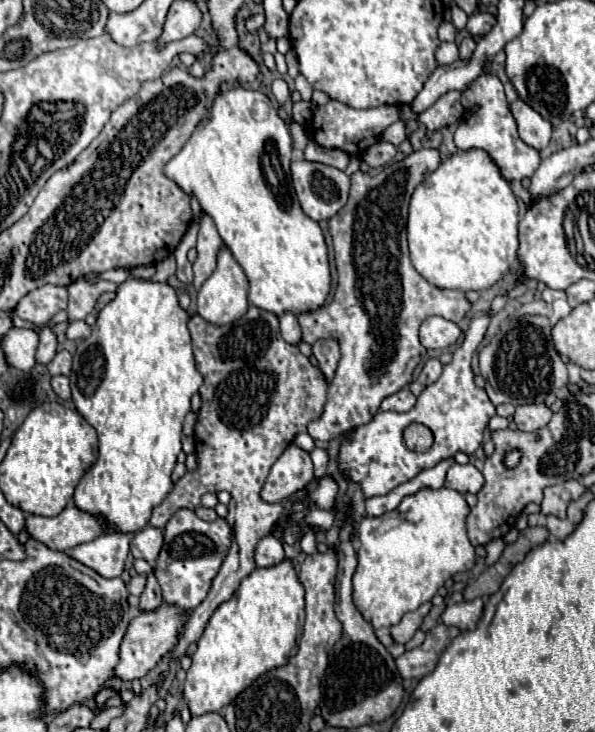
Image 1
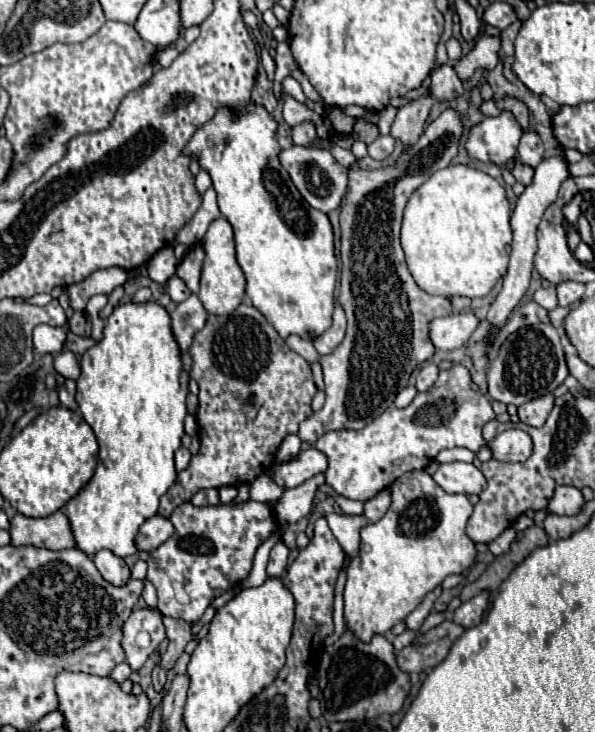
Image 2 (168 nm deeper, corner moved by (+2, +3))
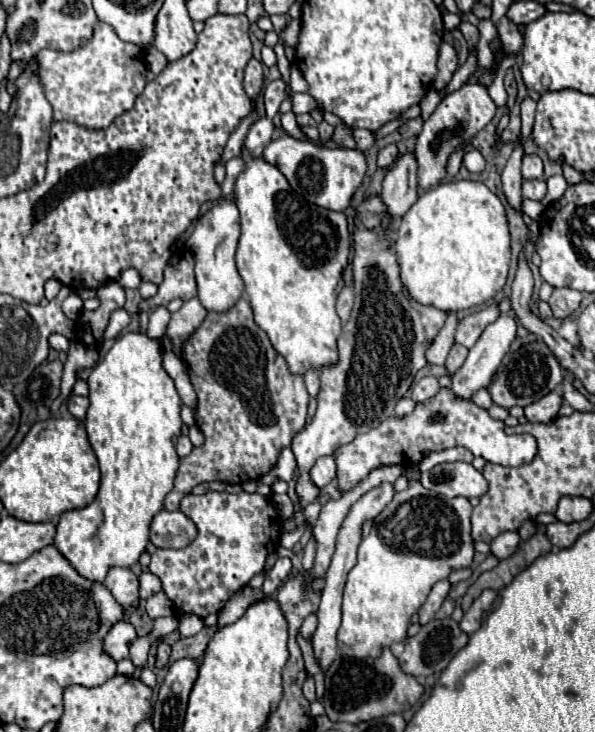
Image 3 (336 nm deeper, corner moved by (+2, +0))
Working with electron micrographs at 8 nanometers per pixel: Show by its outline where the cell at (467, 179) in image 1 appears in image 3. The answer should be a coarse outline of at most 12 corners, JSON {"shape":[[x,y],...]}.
{"shape":[[481,181],[419,195],[395,237],[421,305],[505,285],[511,237]]}

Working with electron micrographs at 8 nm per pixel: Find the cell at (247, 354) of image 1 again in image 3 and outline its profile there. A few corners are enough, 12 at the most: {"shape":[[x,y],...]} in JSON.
{"shape":[[239,299],[183,345],[205,443],[165,497],[265,475],[305,427],[303,377]]}

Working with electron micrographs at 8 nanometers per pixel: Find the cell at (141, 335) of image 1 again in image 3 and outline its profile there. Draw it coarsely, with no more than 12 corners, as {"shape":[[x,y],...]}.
{"shape":[[115,339],[89,379],[99,493],[53,545],[89,581],[131,567],[179,467],[163,345]]}

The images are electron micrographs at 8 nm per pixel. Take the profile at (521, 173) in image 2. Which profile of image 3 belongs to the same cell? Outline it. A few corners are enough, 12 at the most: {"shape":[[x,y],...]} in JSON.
{"shape":[[523,179],[521,193],[541,201],[547,193],[543,179]]}

